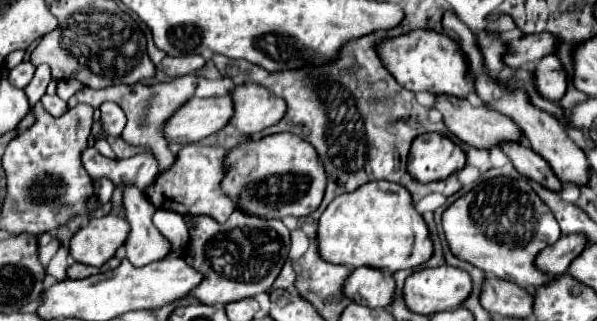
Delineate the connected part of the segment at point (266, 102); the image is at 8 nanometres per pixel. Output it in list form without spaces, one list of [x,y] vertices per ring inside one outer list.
[[[242,84],[232,92],[234,118],[230,124],[244,134],[256,134],[278,124],[286,114],[286,102],[260,84]]]

